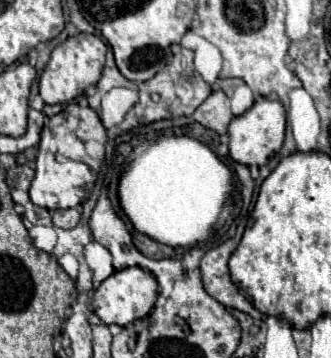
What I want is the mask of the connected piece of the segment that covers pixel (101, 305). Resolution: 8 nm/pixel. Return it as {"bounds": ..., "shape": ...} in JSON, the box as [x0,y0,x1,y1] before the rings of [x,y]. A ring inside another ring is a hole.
{"bounds":[90,266,158,326],"shape":[[[134,266],[134,268],[124,268],[124,270],[118,270],[114,272],[110,278],[106,278],[96,290],[94,290],[94,296],[90,300],[90,308],[98,314],[98,318],[104,322],[104,324],[118,324],[118,326],[128,326],[130,322],[134,320],[140,320],[144,316],[148,316],[148,312],[152,310],[154,302],[156,302],[156,296],[158,296],[158,282],[156,278]]]}

